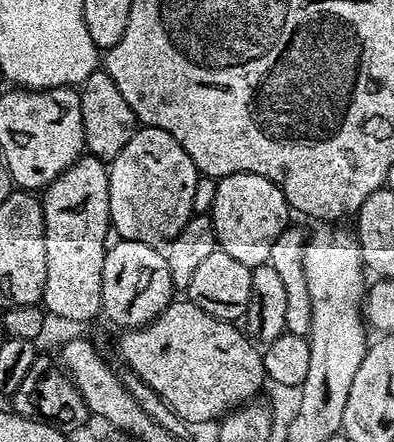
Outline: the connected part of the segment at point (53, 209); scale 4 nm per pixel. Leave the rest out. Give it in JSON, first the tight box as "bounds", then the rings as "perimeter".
{"bounds":[42,155,110,324],"perimeter":[[[81,155],[79,160],[64,171],[42,192],[44,206],[44,241],[46,242],[46,286],[43,307],[60,320],[73,320],[80,324],[101,315],[102,309],[102,262],[106,246],[106,232],[110,227],[109,165],[100,157]]]}

